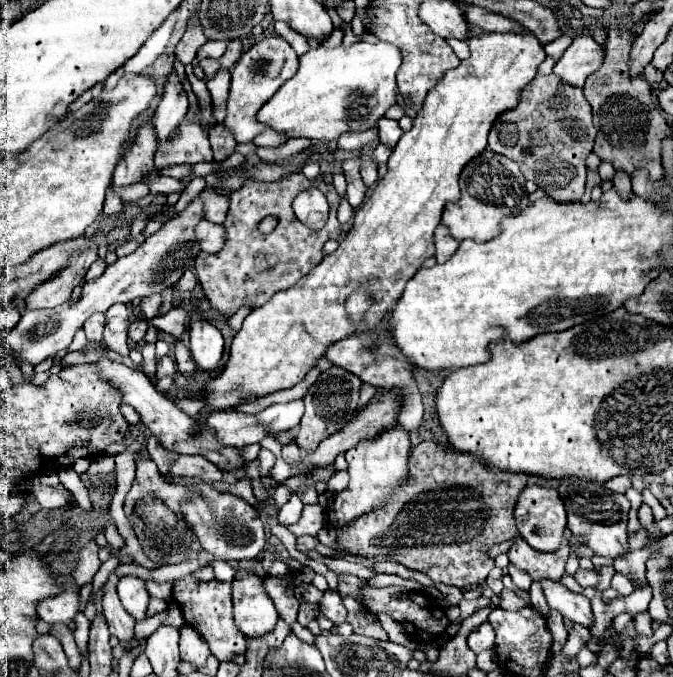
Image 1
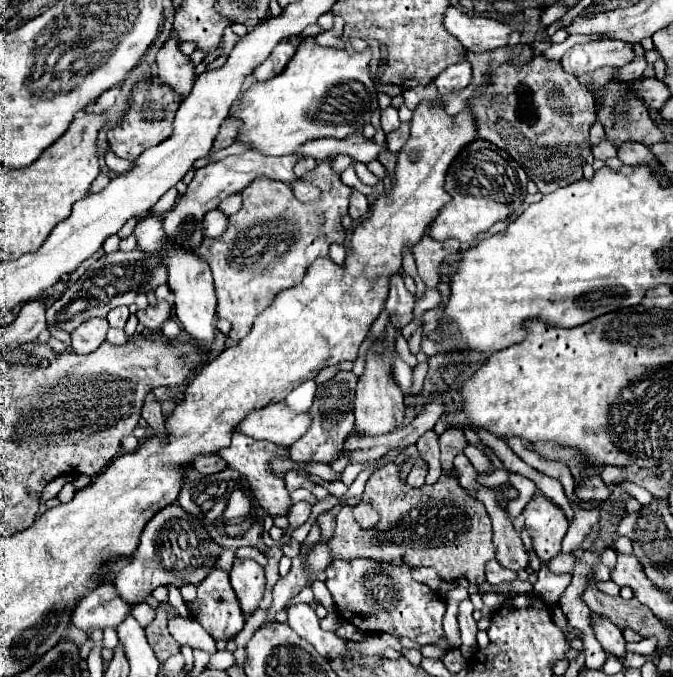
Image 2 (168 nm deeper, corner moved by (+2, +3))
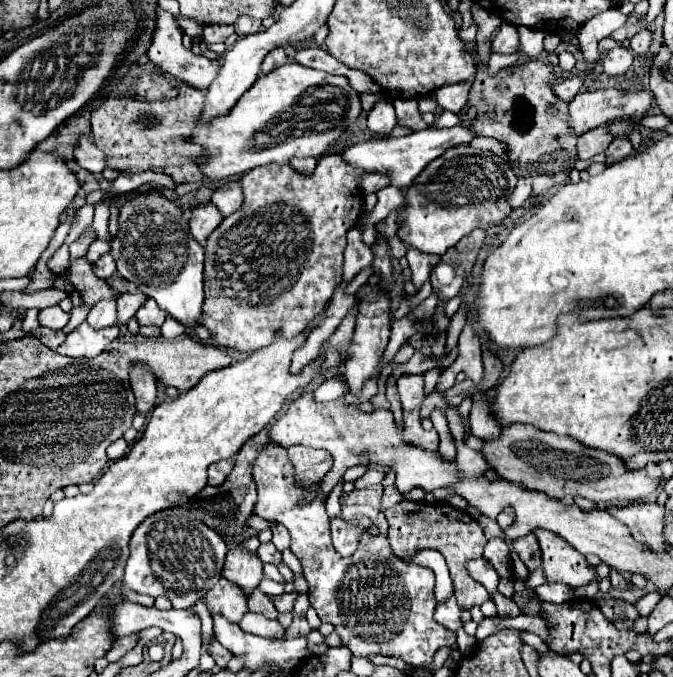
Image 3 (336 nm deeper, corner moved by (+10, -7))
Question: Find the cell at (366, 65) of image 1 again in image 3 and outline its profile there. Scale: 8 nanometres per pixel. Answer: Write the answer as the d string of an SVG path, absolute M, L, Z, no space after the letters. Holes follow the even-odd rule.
M288 62L262 74L226 116L194 128L190 140L202 146L202 158L194 162L206 178L218 182L270 162L284 164L292 156L320 158L356 122L360 112L360 96L350 90L346 78Z

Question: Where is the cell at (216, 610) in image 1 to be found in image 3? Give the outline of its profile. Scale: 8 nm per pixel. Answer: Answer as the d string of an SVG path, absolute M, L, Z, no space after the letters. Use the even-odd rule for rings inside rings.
M220 578L214 588L208 590L204 600L210 612L220 612L230 622L240 622L242 616L248 612L248 596L244 594L244 590L240 590L240 586L226 578Z

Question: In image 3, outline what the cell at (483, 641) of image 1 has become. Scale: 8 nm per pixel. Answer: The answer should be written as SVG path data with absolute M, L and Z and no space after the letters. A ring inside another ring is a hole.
M450 596L448 600L438 602L438 604L436 604L434 618L436 618L436 622L440 622L442 626L446 626L448 630L456 632L456 630L462 626L462 622L460 622L460 606L456 604L456 598Z

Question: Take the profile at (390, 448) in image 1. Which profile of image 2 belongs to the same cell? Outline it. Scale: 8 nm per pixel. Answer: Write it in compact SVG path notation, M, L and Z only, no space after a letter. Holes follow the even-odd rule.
M372 350L366 356L366 370L358 378L356 398L354 398L354 414L356 414L356 436L382 436L394 432L404 420L404 396L400 390L388 380L388 372L384 372L384 364L372 356Z

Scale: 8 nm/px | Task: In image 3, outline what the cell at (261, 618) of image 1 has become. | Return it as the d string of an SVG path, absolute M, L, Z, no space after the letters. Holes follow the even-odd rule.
M232 546L226 552L226 562L224 562L224 578L230 582L236 582L246 594L250 594L254 588L258 588L262 576L262 562L256 554L248 552L242 546Z

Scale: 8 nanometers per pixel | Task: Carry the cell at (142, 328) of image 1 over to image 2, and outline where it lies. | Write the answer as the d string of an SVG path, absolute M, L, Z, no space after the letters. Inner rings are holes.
M160 300L156 306L148 306L146 310L138 310L138 322L150 330L158 330L168 318L170 318L170 304L166 300Z

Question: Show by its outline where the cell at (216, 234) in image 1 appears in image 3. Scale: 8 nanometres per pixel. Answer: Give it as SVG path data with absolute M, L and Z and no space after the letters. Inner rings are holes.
M212 202L198 204L192 208L192 218L190 218L190 232L192 236L204 246L206 238L218 228L218 224L224 220L220 210Z

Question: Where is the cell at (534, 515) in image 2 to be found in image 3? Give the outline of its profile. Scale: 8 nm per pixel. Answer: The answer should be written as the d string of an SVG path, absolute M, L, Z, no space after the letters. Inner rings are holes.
M536 530L540 548L542 548L542 568L546 572L548 582L566 582L572 588L586 586L590 582L598 582L596 568L568 542L556 538L556 534L548 534L548 530Z

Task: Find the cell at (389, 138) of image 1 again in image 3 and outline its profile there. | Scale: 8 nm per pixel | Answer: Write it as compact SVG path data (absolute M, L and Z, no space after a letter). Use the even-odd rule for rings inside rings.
M376 102L368 112L368 128L380 136L388 136L396 126L394 106L390 102Z

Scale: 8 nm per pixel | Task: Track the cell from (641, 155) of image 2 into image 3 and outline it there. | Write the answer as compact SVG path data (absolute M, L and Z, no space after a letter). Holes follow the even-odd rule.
M616 138L606 150L606 164L614 164L614 162L630 156L632 152L634 152L634 148L628 138Z

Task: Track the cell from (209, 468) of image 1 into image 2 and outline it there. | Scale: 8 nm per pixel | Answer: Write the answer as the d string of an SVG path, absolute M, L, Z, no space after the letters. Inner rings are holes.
M216 454L196 456L192 464L196 466L196 470L198 470L200 474L216 474L216 472L222 472L222 470L226 468L224 460L220 460L220 456L216 456Z

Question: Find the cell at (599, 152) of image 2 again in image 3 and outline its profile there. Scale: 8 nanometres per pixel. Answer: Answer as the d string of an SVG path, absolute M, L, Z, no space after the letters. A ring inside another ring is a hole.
M606 122L604 126L598 126L578 138L578 158L580 160L590 160L592 156L604 152L612 144L614 136L610 134L610 124L614 122Z

